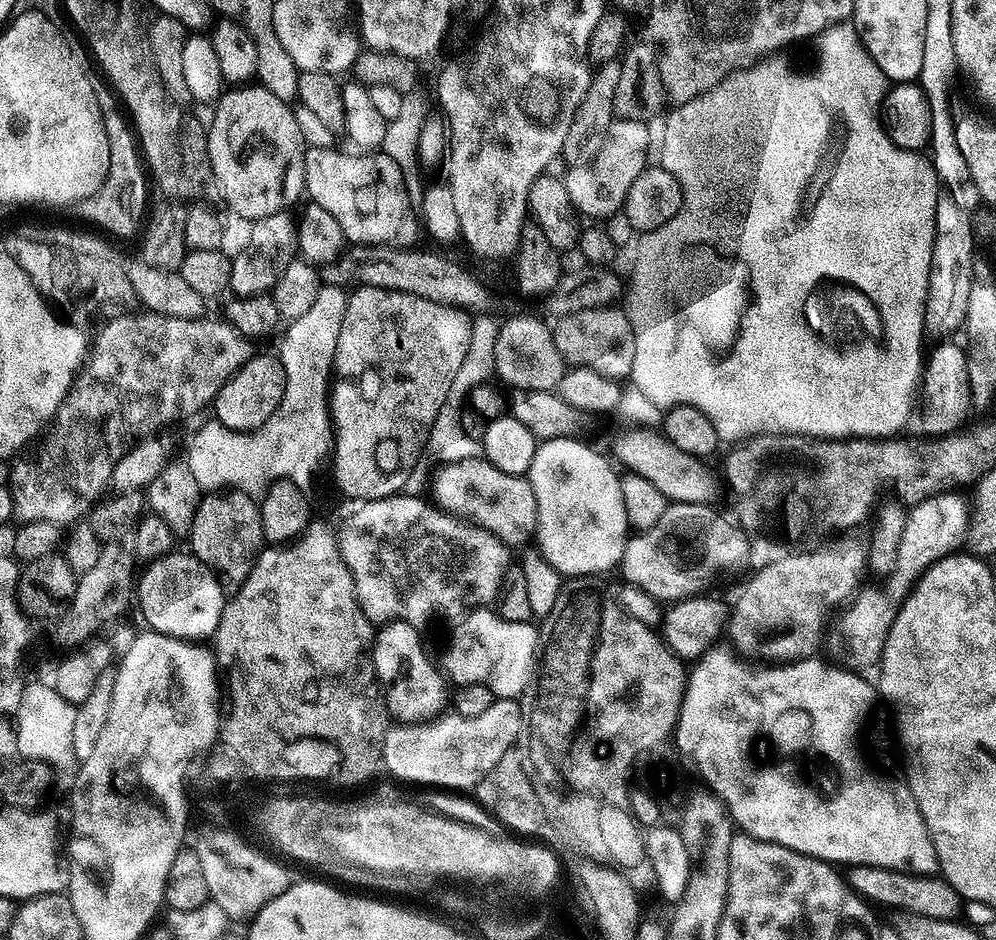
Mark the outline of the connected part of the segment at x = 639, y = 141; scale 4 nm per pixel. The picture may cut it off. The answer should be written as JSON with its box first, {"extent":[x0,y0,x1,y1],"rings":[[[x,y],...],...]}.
{"extent":[563,119,654,222],"rings":[[[613,119],[607,132],[603,133],[602,143],[591,157],[589,168],[572,168],[568,176],[563,177],[570,202],[576,207],[581,217],[593,216],[593,221],[600,222],[621,211],[638,176],[649,167],[648,147],[653,147],[654,136],[648,133],[649,125],[643,120]]]}

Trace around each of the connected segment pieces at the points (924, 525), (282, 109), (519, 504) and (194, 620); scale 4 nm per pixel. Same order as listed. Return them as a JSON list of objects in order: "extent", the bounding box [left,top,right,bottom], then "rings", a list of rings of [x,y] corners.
[{"extent":[848,491,970,670],"rings":[[[959,491],[939,492],[937,496],[927,496],[921,504],[911,505],[907,509],[905,529],[902,531],[903,547],[900,548],[900,567],[895,572],[893,587],[886,594],[879,590],[863,587],[858,599],[853,601],[854,610],[848,622],[848,656],[855,667],[865,670],[879,661],[884,652],[884,642],[896,617],[897,605],[892,601],[893,594],[907,596],[920,575],[943,556],[950,556],[968,539],[970,525],[970,504],[960,497]]]},{"extent":[207,82,306,222],"rings":[[[249,82],[243,86],[232,86],[221,95],[214,105],[216,113],[212,116],[212,125],[207,125],[208,153],[210,166],[214,166],[216,183],[220,185],[220,196],[228,203],[232,212],[237,212],[247,222],[255,222],[270,214],[291,209],[291,204],[299,205],[305,195],[304,153],[306,145],[298,130],[296,113],[289,101],[278,98],[258,82]]]},{"extent":[434,458,538,550],"rings":[[[460,458],[457,464],[448,464],[436,472],[436,484],[434,486],[435,503],[445,512],[461,517],[472,523],[490,530],[490,534],[497,536],[509,549],[516,550],[519,544],[527,545],[536,535],[538,526],[538,502],[534,498],[534,490],[530,486],[527,476],[515,476],[514,474],[502,474],[498,466],[494,466],[489,460],[483,458]]]},{"extent":[134,550,226,642],"rings":[[[173,550],[167,556],[159,556],[157,560],[151,561],[144,573],[139,573],[138,583],[134,588],[135,603],[140,603],[140,612],[149,629],[153,632],[161,632],[167,636],[176,636],[180,640],[191,640],[193,642],[203,641],[203,636],[215,637],[216,627],[222,618],[222,610],[226,603],[225,585],[219,576],[200,561],[197,556],[187,551]]]}]

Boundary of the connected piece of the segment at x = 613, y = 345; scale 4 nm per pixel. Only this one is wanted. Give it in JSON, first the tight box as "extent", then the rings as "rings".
{"extent":[551,306,634,381],"rings":[[[614,306],[595,308],[594,310],[578,310],[578,314],[559,317],[555,322],[557,324],[554,324],[551,329],[552,336],[565,365],[595,370],[597,374],[602,374],[611,380],[623,381],[625,378],[631,377],[634,366],[634,330],[628,321],[627,311],[619,310]]]}

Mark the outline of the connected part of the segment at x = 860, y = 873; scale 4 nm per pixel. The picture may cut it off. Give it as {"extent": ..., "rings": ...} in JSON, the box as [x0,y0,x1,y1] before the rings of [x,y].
{"extent":[846,864,960,920],"rings":[[[857,864],[847,869],[846,881],[853,892],[873,905],[898,908],[900,912],[918,913],[939,920],[953,919],[958,914],[960,897],[946,880],[938,876],[914,876],[889,868]]]}

